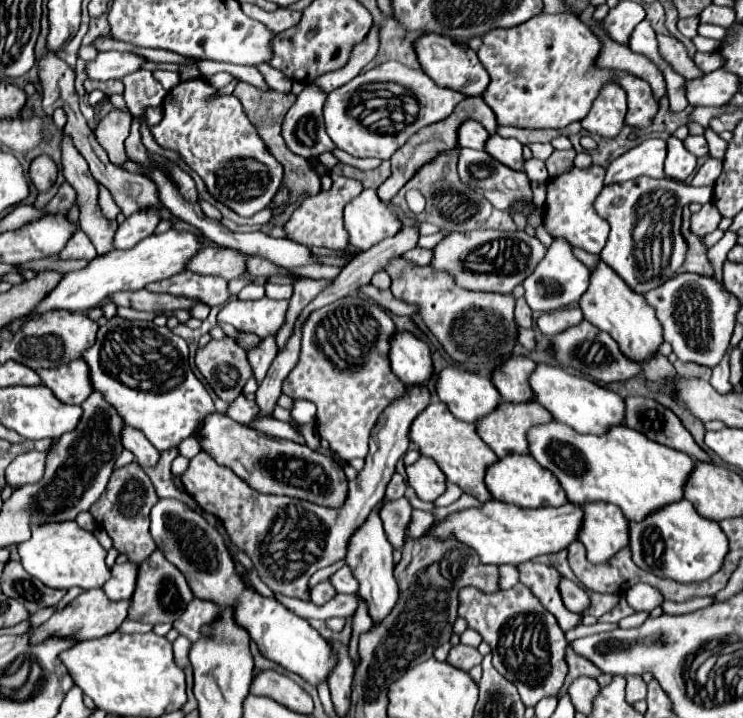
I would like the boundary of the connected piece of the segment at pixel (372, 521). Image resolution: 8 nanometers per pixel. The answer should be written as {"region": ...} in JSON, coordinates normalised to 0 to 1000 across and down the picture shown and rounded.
{"region":[[[507,701],[502,706],[502,712],[491,723],[491,728],[486,734],[480,734],[478,742],[470,748],[467,779],[464,779],[464,784],[478,798],[478,806],[483,806],[483,829],[486,829],[486,834],[494,837],[497,857],[502,865],[513,865],[515,859],[521,859],[521,854],[532,845],[532,837],[537,834],[537,818],[529,804],[529,792],[532,792],[529,762],[521,753],[521,745],[515,740],[515,728],[510,723],[510,706],[513,706],[513,701]]]}

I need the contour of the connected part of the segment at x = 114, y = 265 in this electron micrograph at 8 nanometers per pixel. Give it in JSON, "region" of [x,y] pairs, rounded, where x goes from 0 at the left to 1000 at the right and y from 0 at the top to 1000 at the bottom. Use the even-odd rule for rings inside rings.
{"region":[[[227,319],[214,327],[203,327],[187,336],[182,344],[168,350],[149,350],[139,358],[128,358],[114,375],[93,377],[85,383],[79,397],[52,422],[44,436],[63,436],[69,430],[90,430],[90,433],[120,433],[136,425],[155,405],[184,405],[198,394],[227,389],[252,375],[257,358],[262,358],[279,341],[268,336],[268,330],[257,322]]]}

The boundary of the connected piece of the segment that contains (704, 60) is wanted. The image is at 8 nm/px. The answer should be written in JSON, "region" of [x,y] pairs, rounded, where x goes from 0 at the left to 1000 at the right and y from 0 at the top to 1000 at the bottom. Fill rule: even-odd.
{"region":[[[960,71],[960,74],[935,74],[933,77],[933,88],[946,99],[946,102],[954,102],[954,99],[965,99],[968,93],[976,91],[976,82],[968,71]]]}

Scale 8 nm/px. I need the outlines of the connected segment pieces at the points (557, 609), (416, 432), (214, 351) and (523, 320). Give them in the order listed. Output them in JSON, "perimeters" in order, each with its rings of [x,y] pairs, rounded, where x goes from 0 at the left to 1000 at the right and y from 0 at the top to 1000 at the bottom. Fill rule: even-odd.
{"perimeters":[[[[709,781],[709,784],[699,787],[699,798],[701,798],[701,812],[709,815],[720,826],[720,831],[725,831],[731,845],[747,857],[747,862],[752,865],[752,873],[758,879],[774,876],[779,870],[782,857],[769,854],[755,837],[752,812],[755,812],[758,801],[747,790]]],[[[594,558],[580,561],[575,570],[559,581],[559,586],[550,595],[550,611],[561,620],[564,631],[572,636],[580,636],[591,653],[599,659],[602,670],[620,678],[623,687],[637,689],[647,701],[661,692],[661,687],[653,678],[653,650],[669,642],[669,634],[650,617],[650,611],[642,606],[637,589],[618,586]]],[[[311,469],[287,472],[262,492],[262,508],[279,528],[281,539],[300,558],[316,558],[332,528],[341,522],[332,503],[332,489],[322,483]]],[[[699,414],[699,416],[693,419],[693,447],[696,447],[696,453],[701,453],[701,455],[715,455],[715,453],[717,453],[717,436],[715,436],[715,430],[712,430],[712,425],[707,422],[704,414]]]]}

